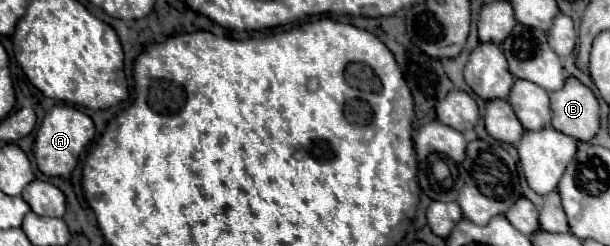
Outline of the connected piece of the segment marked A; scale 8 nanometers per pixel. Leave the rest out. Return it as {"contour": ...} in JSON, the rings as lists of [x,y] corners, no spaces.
{"contour":[[[53,106],[47,112],[47,116],[43,118],[43,122],[41,122],[41,126],[35,134],[35,162],[37,162],[37,168],[45,176],[69,178],[73,168],[79,162],[81,152],[93,140],[93,136],[95,136],[95,126],[93,126],[93,122],[87,114],[79,112],[73,106]]]}

